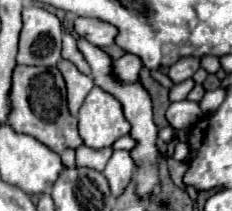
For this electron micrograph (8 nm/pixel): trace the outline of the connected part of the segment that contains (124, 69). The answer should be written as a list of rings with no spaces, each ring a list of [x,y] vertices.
[[[126,54],[118,60],[114,60],[114,74],[122,82],[138,82],[140,80],[140,68],[142,68],[142,62],[134,54]]]

